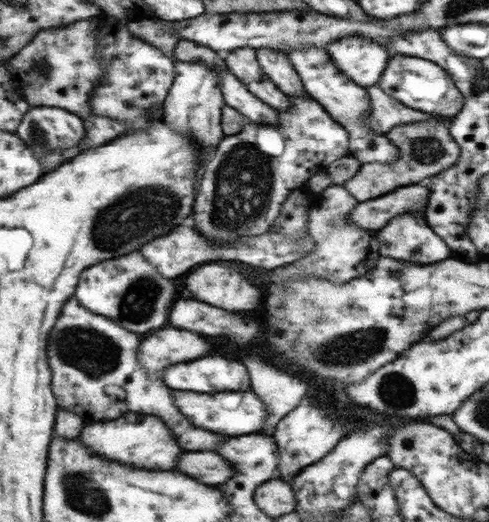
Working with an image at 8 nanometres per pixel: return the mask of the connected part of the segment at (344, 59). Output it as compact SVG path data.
M362 36L340 38L324 49L337 68L364 88L380 80L391 55L387 47Z

